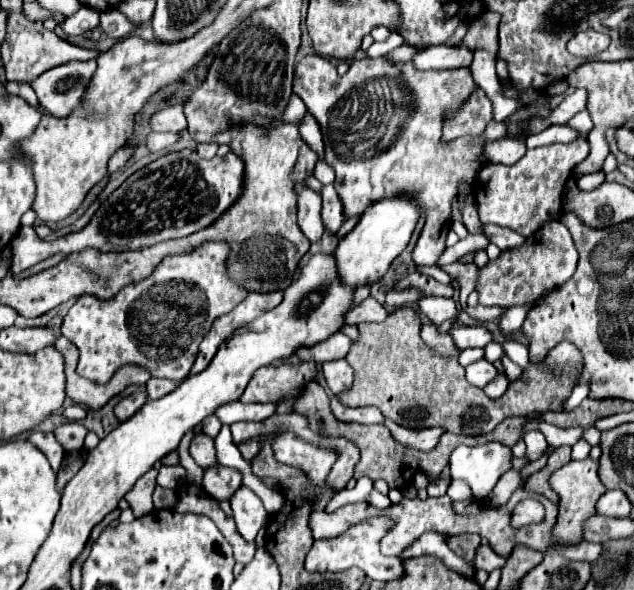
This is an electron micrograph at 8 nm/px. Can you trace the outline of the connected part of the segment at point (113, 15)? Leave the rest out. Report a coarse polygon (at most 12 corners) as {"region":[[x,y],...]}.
{"region":[[116,8],[100,12],[100,30],[120,40],[134,26]]}

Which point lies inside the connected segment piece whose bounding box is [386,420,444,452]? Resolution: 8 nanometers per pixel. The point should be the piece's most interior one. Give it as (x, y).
(425, 440)

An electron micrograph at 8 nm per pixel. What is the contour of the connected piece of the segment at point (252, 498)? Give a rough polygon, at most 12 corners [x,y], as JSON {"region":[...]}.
{"region":[[246,486],[230,498],[238,532],[254,542],[266,524],[262,500]]}

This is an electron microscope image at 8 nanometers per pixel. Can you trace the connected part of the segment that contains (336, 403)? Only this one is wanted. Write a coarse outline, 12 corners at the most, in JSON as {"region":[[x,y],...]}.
{"region":[[338,396],[330,398],[332,412],[346,422],[382,424],[376,406],[350,408]]}

